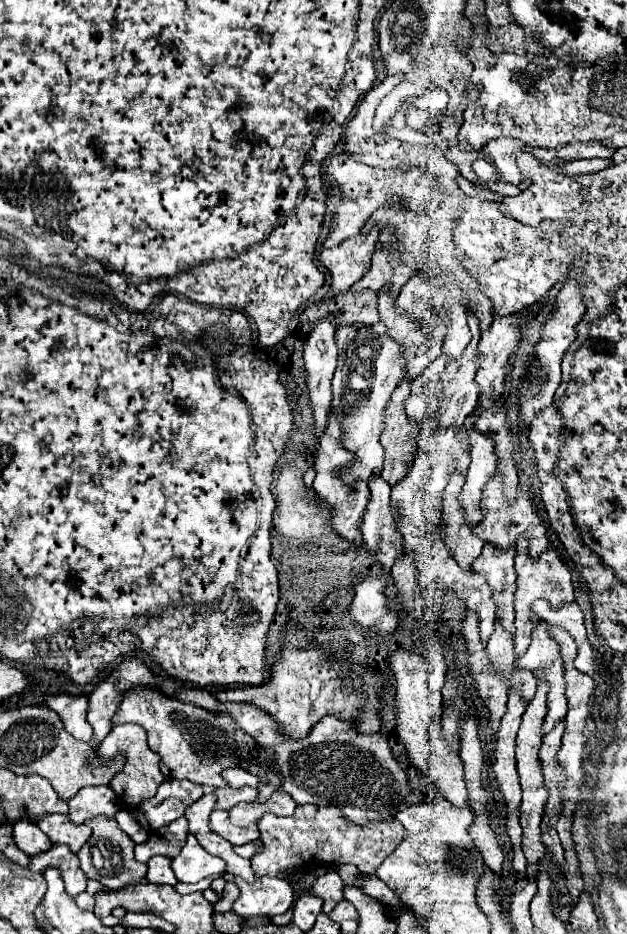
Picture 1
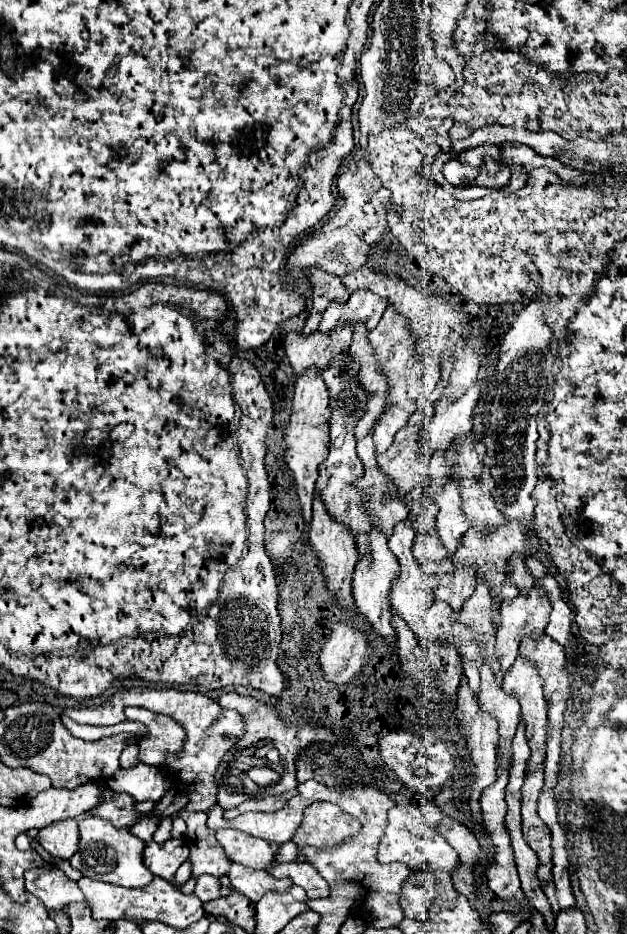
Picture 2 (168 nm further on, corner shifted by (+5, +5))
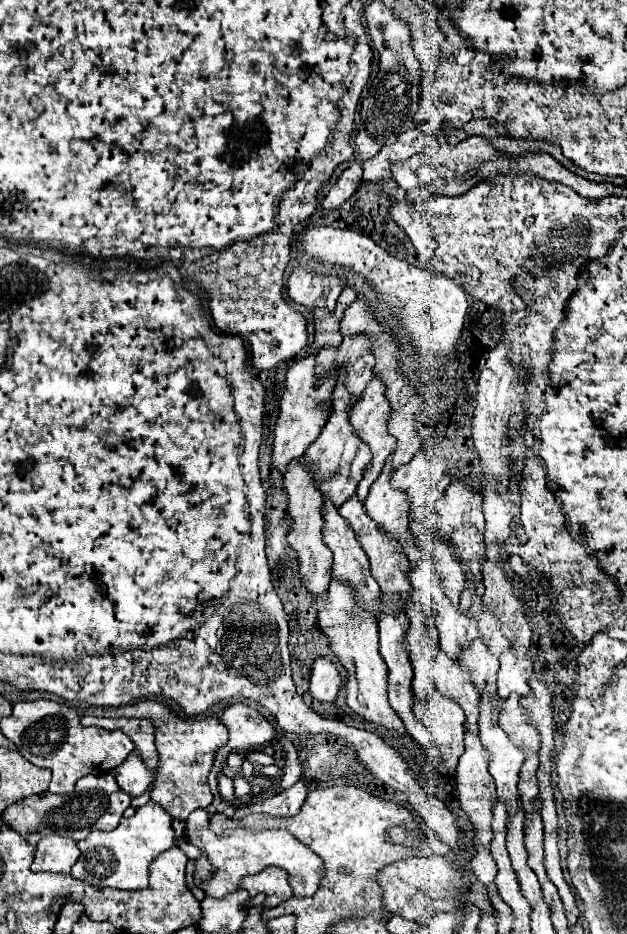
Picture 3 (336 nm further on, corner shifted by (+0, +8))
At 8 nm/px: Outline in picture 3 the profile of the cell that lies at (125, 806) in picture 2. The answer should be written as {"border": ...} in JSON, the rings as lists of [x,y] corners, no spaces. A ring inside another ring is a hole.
{"border":[[[111,772],[101,774],[101,776],[89,774],[89,776],[83,776],[81,780],[77,780],[73,796],[41,792],[37,796],[29,796],[29,798],[19,800],[19,802],[11,804],[9,808],[5,808],[5,812],[1,814],[1,820],[3,820],[3,824],[7,824],[7,828],[13,828],[23,838],[29,838],[31,834],[37,834],[37,836],[59,834],[59,836],[67,836],[67,838],[79,842],[79,840],[85,840],[91,830],[117,828],[129,802],[131,802],[129,794],[125,794],[117,786],[115,776]]]}

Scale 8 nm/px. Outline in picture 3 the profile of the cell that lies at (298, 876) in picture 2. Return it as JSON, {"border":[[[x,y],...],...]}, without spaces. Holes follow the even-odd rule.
{"border":[[[195,810],[187,818],[185,834],[189,840],[205,850],[209,862],[215,868],[215,878],[207,886],[207,892],[211,896],[227,896],[239,888],[239,878],[245,874],[255,874],[263,870],[265,866],[279,866],[287,870],[289,884],[293,888],[293,896],[303,898],[311,896],[319,882],[323,872],[323,862],[313,854],[313,850],[305,848],[295,836],[291,836],[287,830],[263,830],[263,832],[247,832],[247,830],[229,830],[229,836],[217,836],[209,828],[209,816],[205,810]]]}

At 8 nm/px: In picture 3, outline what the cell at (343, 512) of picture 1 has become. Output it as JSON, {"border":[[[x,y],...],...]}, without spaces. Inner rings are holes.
{"border":[[[331,580],[327,594],[323,596],[325,602],[319,604],[319,626],[323,628],[331,652],[339,658],[343,668],[347,670],[347,706],[361,718],[369,722],[377,722],[385,726],[391,732],[407,734],[401,718],[395,714],[395,710],[389,706],[387,700],[387,666],[379,654],[379,636],[377,636],[377,624],[369,612],[361,612],[353,604],[353,592],[347,584],[339,584],[337,580]]]}

